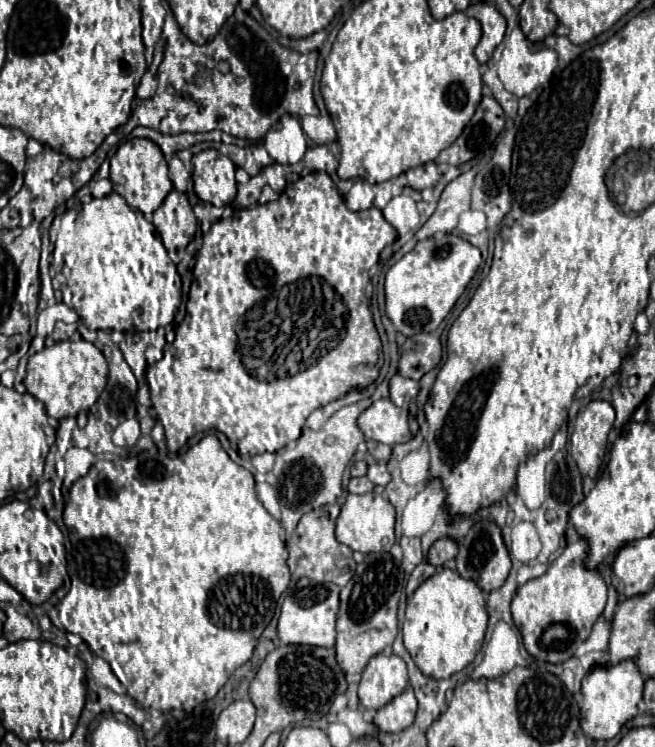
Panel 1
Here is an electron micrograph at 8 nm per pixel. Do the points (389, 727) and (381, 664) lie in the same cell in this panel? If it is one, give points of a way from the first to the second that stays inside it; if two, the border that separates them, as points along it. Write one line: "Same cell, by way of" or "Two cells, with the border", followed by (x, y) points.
Two cells, with the border (378, 709), (387, 705), (410, 685)

